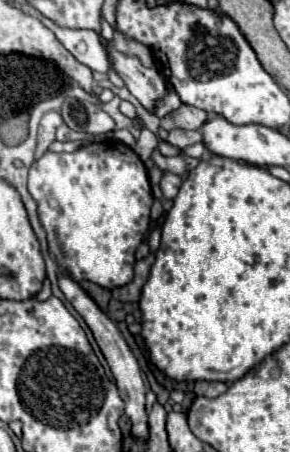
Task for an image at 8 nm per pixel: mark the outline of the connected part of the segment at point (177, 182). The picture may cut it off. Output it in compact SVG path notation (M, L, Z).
M169 171L163 173L163 179L161 179L161 191L163 191L163 197L165 199L173 199L177 195L181 187L181 177L179 175L173 175Z

